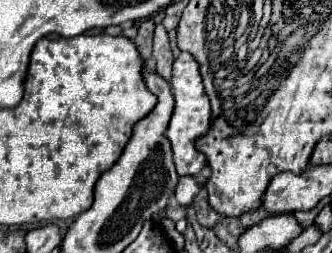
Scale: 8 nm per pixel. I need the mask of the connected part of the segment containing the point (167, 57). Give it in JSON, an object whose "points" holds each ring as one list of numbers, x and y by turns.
{"points":[[156,25,156,31,154,31,154,53,152,53,152,57,156,61,158,75,164,77,164,79,170,79,174,57,172,57,170,45,168,45,168,35,166,35,164,25]]}

